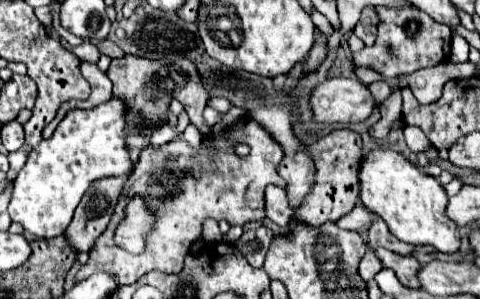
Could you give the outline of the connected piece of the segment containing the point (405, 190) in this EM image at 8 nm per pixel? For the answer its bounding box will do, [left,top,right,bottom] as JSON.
[359,150,459,252]

